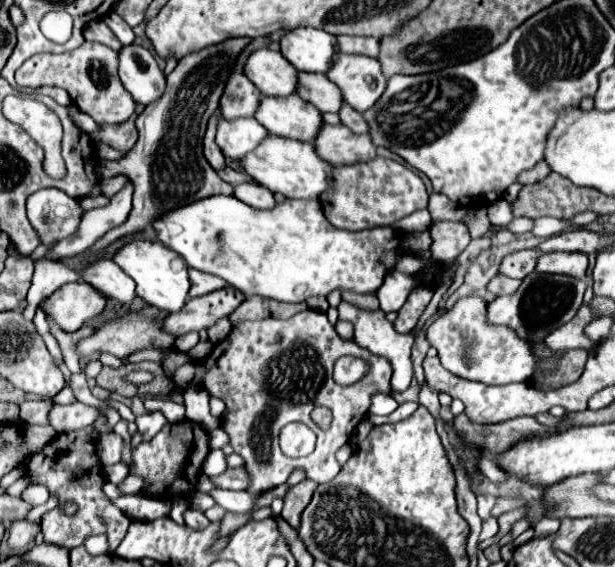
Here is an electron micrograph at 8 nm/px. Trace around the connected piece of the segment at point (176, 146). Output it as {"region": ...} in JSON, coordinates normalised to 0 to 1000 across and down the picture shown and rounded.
{"region":[[[376,67],[353,81],[340,81],[327,92],[314,92],[291,106],[285,123],[272,134],[272,152],[265,169],[242,183],[223,205],[226,247],[210,265],[210,272],[190,286],[161,282],[158,307],[161,314],[180,314],[190,307],[203,307],[220,325],[216,339],[216,374],[210,388],[177,406],[148,441],[161,441],[193,423],[197,416],[216,413],[246,399],[265,374],[281,370],[288,363],[311,360],[324,349],[337,349],[346,342],[379,346],[379,328],[363,321],[353,303],[340,293],[330,275],[330,240],[337,226],[337,212],[356,190],[356,173],[366,155],[366,141],[372,127],[379,127],[382,106],[389,92],[405,78],[405,67]]]}

